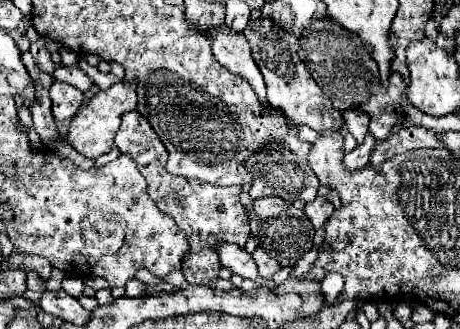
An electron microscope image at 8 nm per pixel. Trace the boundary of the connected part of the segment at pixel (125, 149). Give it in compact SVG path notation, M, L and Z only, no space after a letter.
M137 110L123 114L121 128L115 136L115 146L121 150L121 154L133 158L137 162L139 172L147 180L147 192L155 200L157 208L165 214L171 214L177 222L177 226L187 234L187 242L191 246L185 262L183 262L183 274L189 284L203 284L207 286L211 280L217 278L217 272L221 268L215 244L221 240L235 242L239 246L245 246L245 240L249 236L247 226L247 214L245 208L239 202L241 188L239 186L215 186L207 182L195 182L187 180L183 176L173 176L165 170L167 162L167 150L163 142L157 138L155 130L151 130L151 124L147 118L143 118Z

